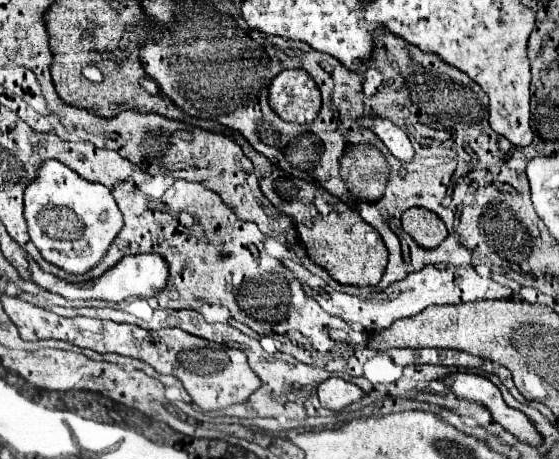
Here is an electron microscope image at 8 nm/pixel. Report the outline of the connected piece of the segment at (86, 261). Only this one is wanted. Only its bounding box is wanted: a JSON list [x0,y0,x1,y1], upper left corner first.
[25,160,123,274]

